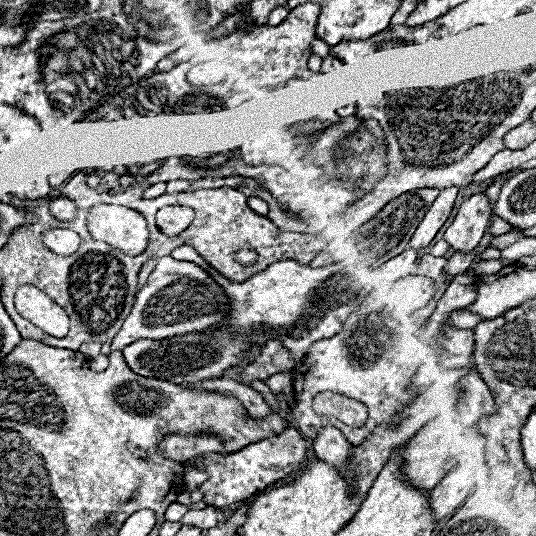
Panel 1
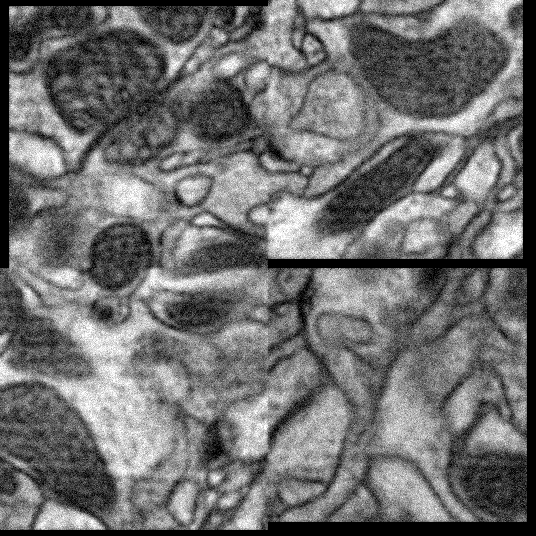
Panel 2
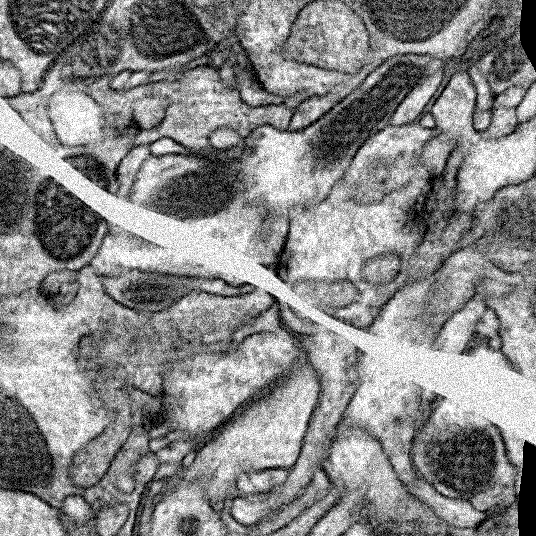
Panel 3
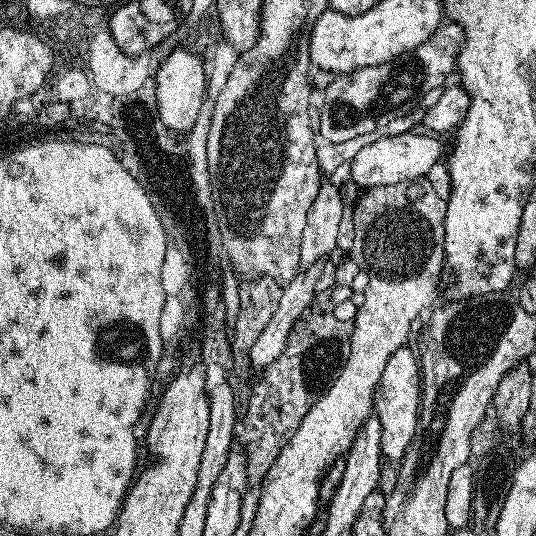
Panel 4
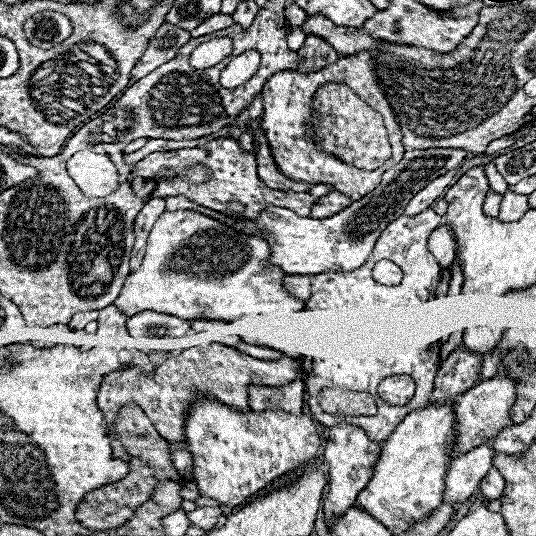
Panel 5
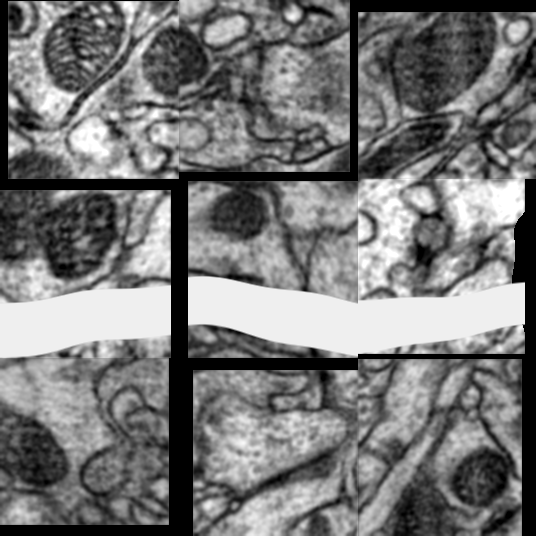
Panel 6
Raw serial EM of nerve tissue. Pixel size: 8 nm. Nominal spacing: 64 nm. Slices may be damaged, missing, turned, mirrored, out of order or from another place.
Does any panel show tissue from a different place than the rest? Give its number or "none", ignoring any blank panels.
4

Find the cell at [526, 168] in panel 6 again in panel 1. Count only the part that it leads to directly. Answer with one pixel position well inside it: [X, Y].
[484, 268]

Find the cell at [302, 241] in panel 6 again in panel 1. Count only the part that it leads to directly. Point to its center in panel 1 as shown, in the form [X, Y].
[276, 360]

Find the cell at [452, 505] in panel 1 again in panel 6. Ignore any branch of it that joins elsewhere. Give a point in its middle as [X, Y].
[458, 377]

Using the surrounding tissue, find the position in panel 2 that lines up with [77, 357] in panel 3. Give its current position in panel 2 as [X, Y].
[133, 374]

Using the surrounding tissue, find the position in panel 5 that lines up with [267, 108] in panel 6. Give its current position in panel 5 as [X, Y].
[278, 151]

